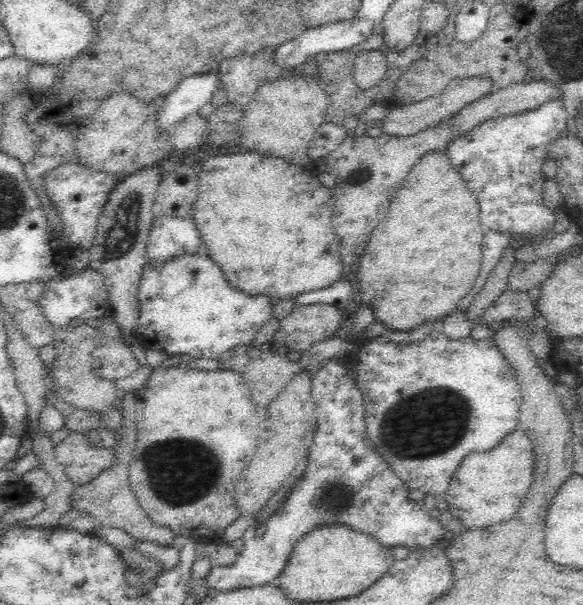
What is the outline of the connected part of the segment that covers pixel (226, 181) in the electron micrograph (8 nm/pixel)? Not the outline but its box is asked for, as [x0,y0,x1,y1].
[190,152,344,299]

